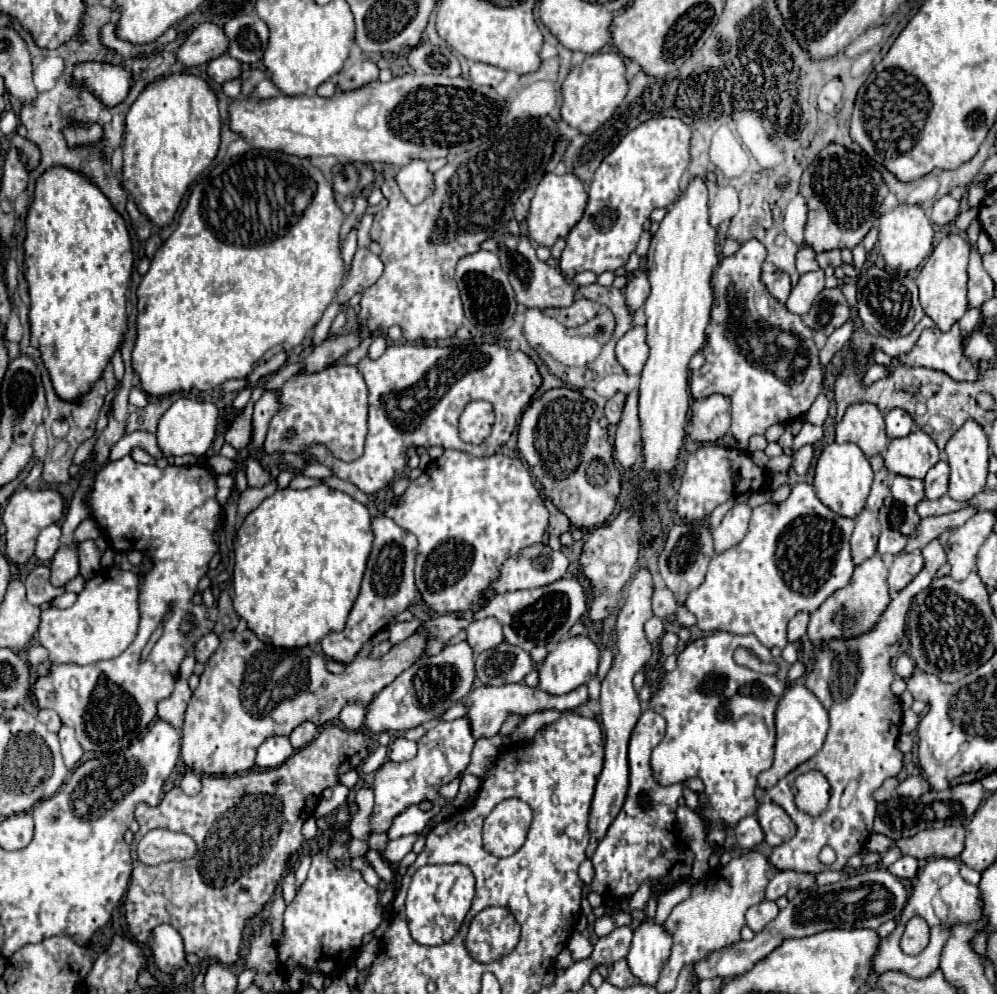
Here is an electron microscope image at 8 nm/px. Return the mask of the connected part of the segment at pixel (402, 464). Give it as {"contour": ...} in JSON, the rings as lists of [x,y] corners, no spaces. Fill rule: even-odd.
{"contour":[[[410,343],[388,345],[380,359],[362,359],[358,363],[358,371],[368,385],[370,403],[364,455],[352,463],[342,463],[322,445],[306,449],[304,455],[324,463],[336,477],[354,483],[366,495],[384,489],[406,469],[406,451],[410,447],[438,445],[442,449],[468,451],[476,457],[494,455],[510,439],[522,411],[542,385],[540,371],[530,355],[520,349],[510,351],[498,343],[454,347],[426,347]],[[472,399],[488,399],[496,415],[492,433],[482,445],[468,445],[458,437],[460,411],[464,411]]]}

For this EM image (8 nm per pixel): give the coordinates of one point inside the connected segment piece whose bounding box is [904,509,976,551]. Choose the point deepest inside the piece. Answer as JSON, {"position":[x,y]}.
{"position":[930,528]}

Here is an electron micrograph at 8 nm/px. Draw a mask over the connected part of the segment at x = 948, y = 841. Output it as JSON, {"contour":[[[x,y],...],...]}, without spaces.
{"contour":[[[946,825],[942,829],[920,831],[914,837],[898,839],[896,847],[902,855],[912,855],[918,861],[926,861],[932,857],[952,857],[956,859],[964,849],[966,829],[962,825]]]}

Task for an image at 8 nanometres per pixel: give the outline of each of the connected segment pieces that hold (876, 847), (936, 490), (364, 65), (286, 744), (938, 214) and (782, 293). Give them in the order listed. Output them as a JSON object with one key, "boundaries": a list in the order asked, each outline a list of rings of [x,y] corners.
{"boundaries":[[[[872,833],[872,835],[870,835],[870,839],[868,839],[868,843],[866,843],[866,849],[868,849],[868,851],[876,851],[876,853],[884,855],[884,853],[890,849],[890,845],[892,845],[892,841],[890,841],[886,835]]],[[[938,461],[930,471],[928,475],[924,477],[924,491],[926,491],[926,499],[934,501],[934,499],[940,499],[948,493],[948,463],[946,461]]],[[[364,59],[360,63],[344,67],[338,75],[338,89],[340,91],[352,91],[352,89],[358,89],[370,81],[376,81],[378,71],[380,71],[378,65],[370,59]]],[[[272,735],[272,737],[268,737],[268,739],[258,747],[256,765],[258,765],[258,767],[278,767],[278,765],[282,765],[292,753],[294,753],[294,749],[292,749],[288,737]]],[[[944,195],[938,201],[934,201],[932,211],[930,211],[930,219],[936,225],[946,225],[950,221],[954,221],[958,217],[958,201],[952,195]]],[[[784,271],[762,273],[762,281],[764,281],[766,289],[768,289],[780,303],[786,303],[788,295],[790,295],[790,277],[788,277]]]]}

